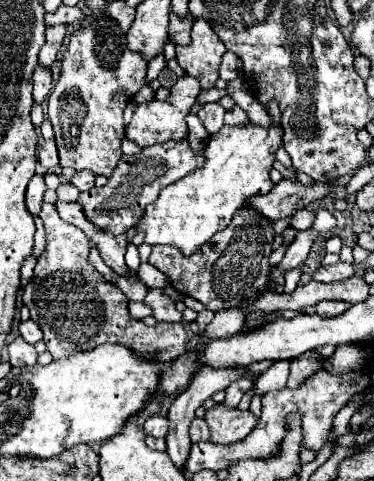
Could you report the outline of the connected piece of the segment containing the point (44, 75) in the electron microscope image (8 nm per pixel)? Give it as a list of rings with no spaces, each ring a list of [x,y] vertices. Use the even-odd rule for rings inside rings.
[[[36,67],[36,71],[34,71],[34,103],[42,103],[46,97],[48,97],[48,93],[50,93],[50,71],[48,69],[44,69],[44,67]]]

